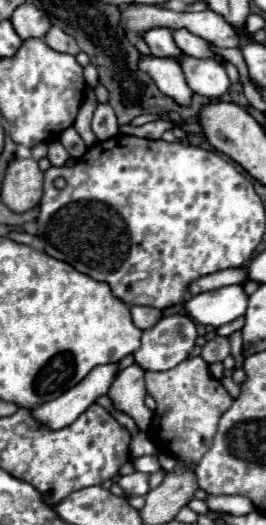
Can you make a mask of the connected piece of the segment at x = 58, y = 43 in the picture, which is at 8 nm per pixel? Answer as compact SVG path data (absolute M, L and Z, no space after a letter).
M52 26L52 28L50 28L50 32L46 34L44 42L46 42L52 50L56 50L56 52L64 52L64 54L72 54L72 56L76 56L76 54L80 52L80 48L78 48L78 44L74 42L74 38L68 36L64 30L60 30L58 26Z

